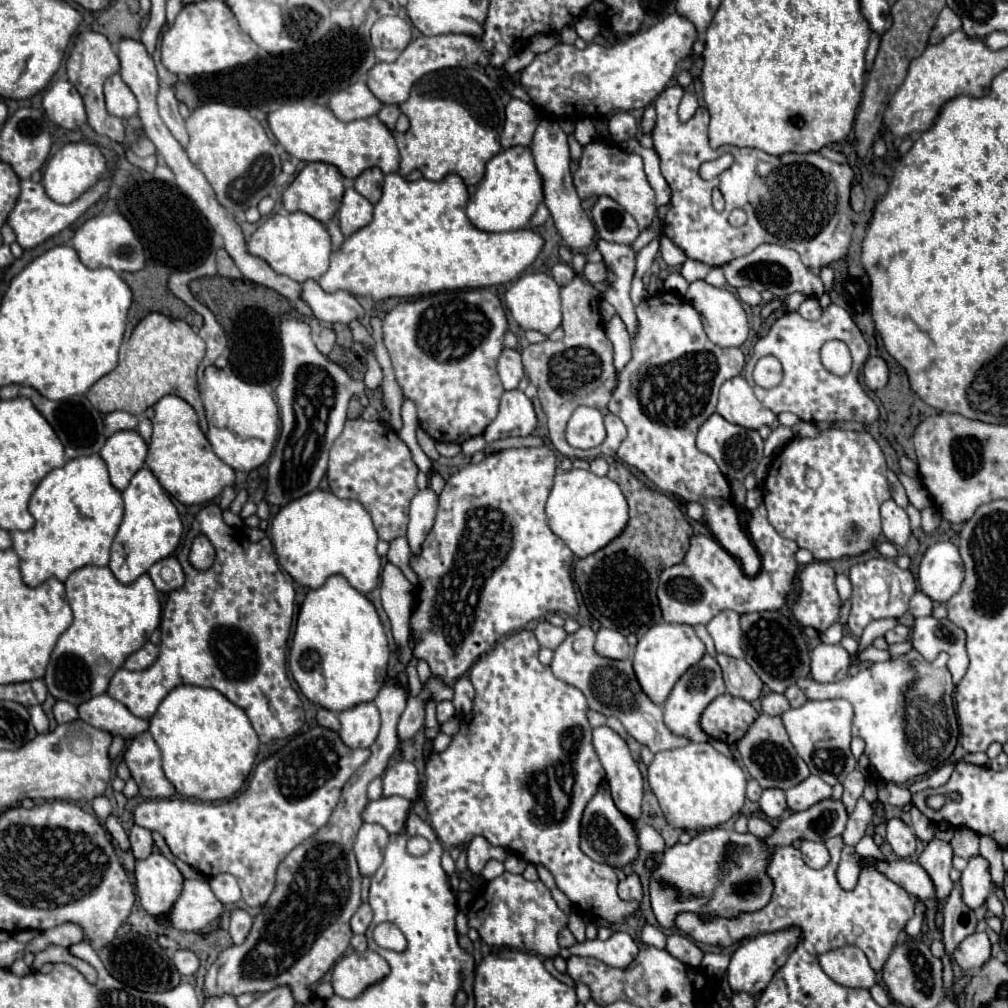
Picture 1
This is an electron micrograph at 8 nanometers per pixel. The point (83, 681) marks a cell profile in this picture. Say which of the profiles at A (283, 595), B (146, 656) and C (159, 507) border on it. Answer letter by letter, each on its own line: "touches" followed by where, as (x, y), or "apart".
A: touches (112, 677)
B: touches (134, 652)
C: touches (120, 581)

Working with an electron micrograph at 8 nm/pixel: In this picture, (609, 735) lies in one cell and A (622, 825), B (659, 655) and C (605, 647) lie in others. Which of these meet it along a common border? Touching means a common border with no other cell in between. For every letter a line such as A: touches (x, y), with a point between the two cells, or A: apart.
A: touches (616, 804)
B: apart
C: apart

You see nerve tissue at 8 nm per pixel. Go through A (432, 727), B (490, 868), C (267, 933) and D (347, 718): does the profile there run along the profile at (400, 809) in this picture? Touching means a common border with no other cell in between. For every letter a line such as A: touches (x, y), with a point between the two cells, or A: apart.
A: apart
B: apart
C: touches (363, 811)
D: apart

